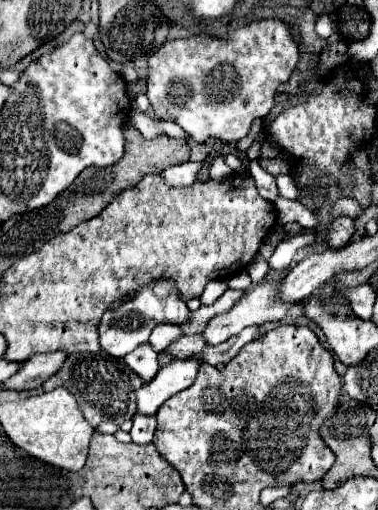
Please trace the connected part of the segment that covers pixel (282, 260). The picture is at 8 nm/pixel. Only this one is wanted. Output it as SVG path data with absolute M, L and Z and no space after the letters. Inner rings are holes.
M296 235L296 237L290 237L290 239L284 239L274 255L268 259L268 267L270 269L288 269L288 265L292 263L292 257L294 253L300 249L300 247L306 247L310 243L314 243L316 237L314 235Z

